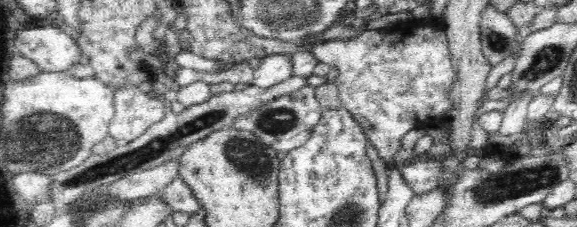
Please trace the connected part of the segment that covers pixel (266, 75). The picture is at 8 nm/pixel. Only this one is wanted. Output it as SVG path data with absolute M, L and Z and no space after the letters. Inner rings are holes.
M270 54L261 58L258 68L253 70L253 85L258 88L270 88L285 78L291 77L288 54Z

